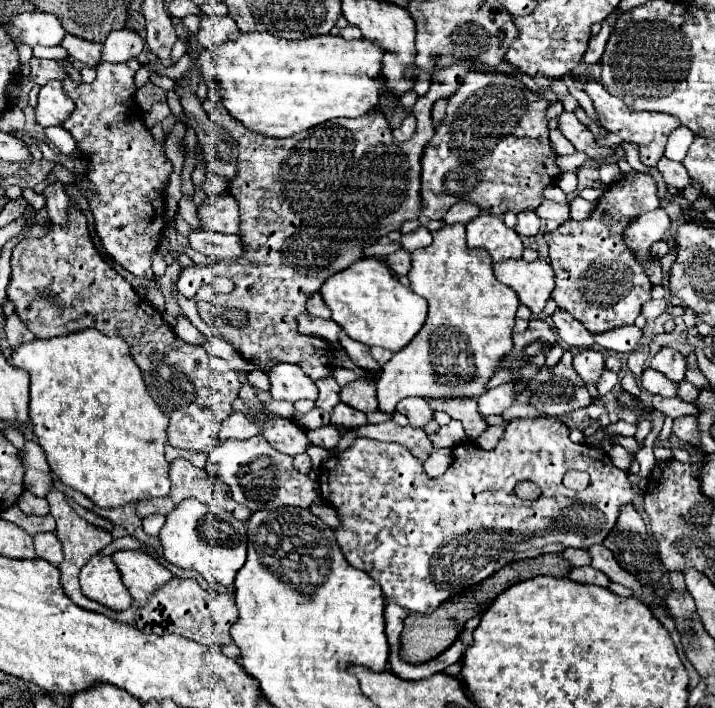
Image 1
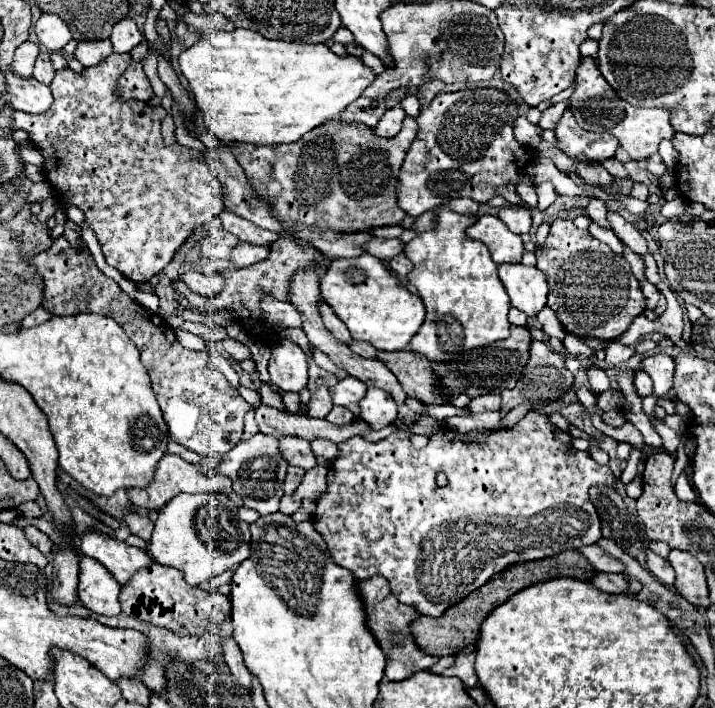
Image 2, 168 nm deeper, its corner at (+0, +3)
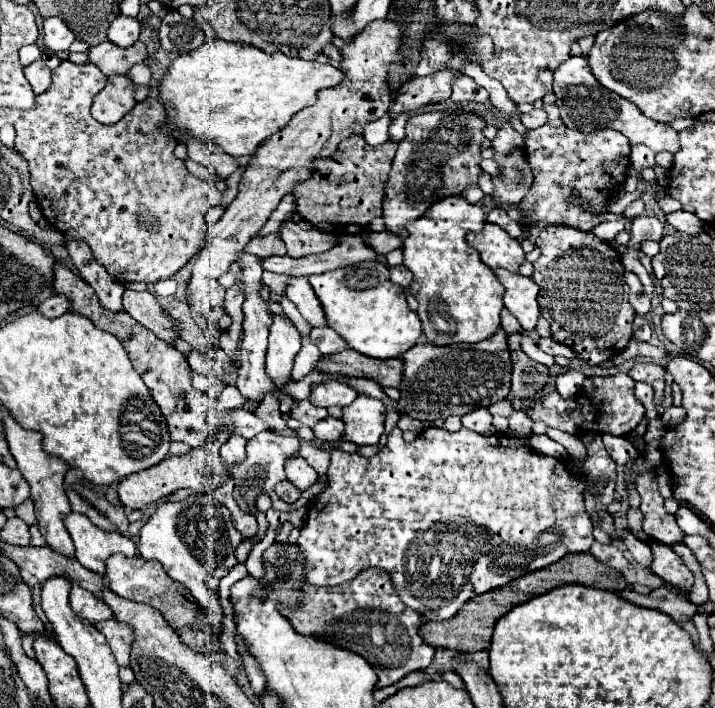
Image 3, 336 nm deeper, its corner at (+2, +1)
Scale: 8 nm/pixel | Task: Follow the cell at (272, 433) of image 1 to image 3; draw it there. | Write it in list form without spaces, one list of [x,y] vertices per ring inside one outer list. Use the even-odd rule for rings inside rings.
[[[294,457],[294,459],[288,459],[286,463],[286,479],[300,491],[306,491],[316,483],[318,475],[302,457]]]

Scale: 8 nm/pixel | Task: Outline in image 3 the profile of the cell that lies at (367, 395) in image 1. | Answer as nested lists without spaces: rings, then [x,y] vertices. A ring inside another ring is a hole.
[[[322,381],[322,383],[312,385],[308,401],[316,407],[330,407],[330,405],[346,407],[356,397],[358,397],[358,393],[340,381]]]

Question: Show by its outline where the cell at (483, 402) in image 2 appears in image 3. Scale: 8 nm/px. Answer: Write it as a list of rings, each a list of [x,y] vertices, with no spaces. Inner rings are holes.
[[[486,407],[474,409],[462,417],[462,425],[470,431],[476,431],[480,435],[494,435],[496,427],[492,425],[492,415],[488,413]]]

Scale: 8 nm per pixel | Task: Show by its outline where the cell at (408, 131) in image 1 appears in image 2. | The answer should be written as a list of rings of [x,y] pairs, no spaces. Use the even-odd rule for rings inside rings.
[[[396,105],[392,109],[388,109],[384,113],[384,117],[380,119],[380,123],[374,127],[374,131],[382,137],[392,137],[392,135],[398,135],[400,129],[402,129],[402,121],[404,121],[406,113],[402,109],[402,105]]]

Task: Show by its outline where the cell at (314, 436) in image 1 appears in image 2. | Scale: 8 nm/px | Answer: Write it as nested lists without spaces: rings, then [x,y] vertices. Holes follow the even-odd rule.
[[[314,439],[312,441],[312,451],[318,459],[318,465],[330,467],[332,461],[336,459],[336,455],[338,455],[338,445],[328,441],[328,439]]]

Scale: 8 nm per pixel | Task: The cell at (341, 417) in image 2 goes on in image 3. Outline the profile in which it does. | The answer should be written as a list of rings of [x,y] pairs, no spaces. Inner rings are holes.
[[[326,417],[322,421],[318,421],[312,431],[316,435],[316,439],[320,441],[338,441],[342,437],[342,419],[334,419],[334,417]]]

